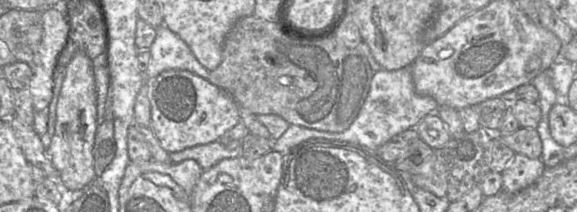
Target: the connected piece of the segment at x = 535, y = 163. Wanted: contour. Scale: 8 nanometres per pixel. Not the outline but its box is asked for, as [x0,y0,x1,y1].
[502,153,545,193]

